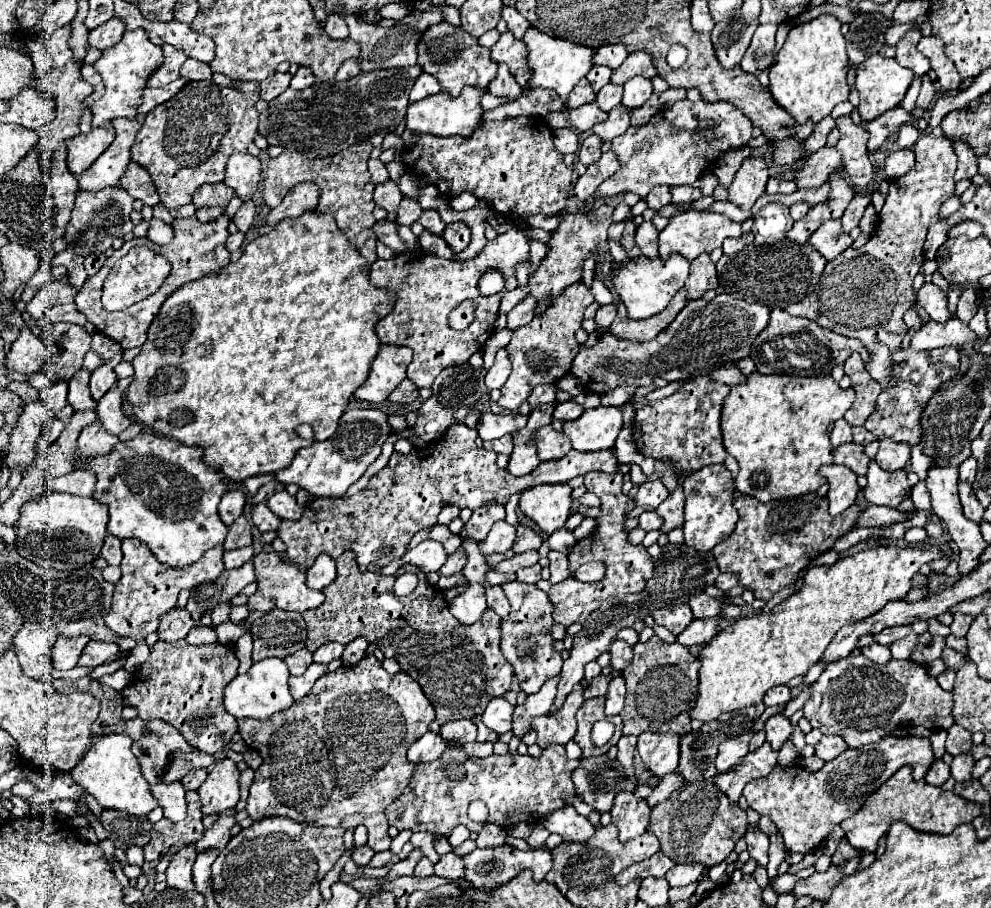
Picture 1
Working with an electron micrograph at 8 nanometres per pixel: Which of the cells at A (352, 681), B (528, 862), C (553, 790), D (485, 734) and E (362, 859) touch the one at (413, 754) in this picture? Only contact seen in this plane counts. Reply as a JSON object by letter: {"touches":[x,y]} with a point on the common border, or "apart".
{"A":{"touches":[410,745]},"B":"apart","C":{"touches":[441,754]},"D":"apart","E":"apart"}

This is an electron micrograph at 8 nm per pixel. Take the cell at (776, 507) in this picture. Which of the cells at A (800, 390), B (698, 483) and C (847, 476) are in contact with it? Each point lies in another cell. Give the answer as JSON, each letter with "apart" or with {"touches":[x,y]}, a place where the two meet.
{"A":{"touches":[774,499]},"B":{"touches":[735,524]},"C":{"touches":[828,509]}}

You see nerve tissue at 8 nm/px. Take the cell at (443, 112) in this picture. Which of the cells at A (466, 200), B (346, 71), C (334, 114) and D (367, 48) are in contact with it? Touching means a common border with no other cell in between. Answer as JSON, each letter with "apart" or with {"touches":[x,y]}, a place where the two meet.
{"A":"apart","B":"apart","C":{"touches":[406,109]},"D":"apart"}

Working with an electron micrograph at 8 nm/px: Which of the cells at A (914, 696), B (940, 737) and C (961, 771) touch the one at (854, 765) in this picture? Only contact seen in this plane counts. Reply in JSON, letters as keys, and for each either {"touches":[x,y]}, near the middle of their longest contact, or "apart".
{"A":{"touches":[877,742]},"B":{"touches":[932,749]},"C":"apart"}

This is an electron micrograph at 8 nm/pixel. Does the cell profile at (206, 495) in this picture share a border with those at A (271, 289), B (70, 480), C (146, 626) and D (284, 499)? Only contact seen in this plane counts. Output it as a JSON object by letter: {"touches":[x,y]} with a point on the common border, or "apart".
{"A":{"touches":[190,445]},"B":{"touches":[92,474]},"C":{"touches":[163,562]},"D":"apart"}

